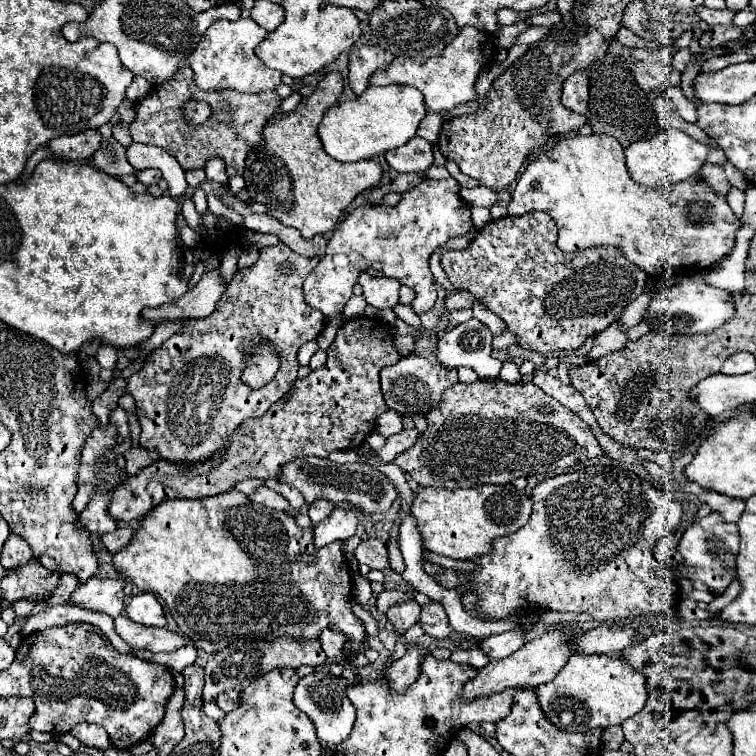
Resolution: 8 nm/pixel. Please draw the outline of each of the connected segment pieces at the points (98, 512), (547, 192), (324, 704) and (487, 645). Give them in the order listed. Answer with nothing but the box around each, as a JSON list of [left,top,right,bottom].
[[79,491,117,533],[507,133,743,277],[293,671,357,747],[481,627,525,661]]

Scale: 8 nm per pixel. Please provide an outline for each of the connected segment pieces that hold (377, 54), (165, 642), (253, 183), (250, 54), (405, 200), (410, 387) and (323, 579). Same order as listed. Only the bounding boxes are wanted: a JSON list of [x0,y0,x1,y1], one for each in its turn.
[[349,47,393,97],[115,615,185,651],[243,71,381,239],[189,17,283,93],[305,177,473,323],[381,355,457,415],[113,489,367,655]]

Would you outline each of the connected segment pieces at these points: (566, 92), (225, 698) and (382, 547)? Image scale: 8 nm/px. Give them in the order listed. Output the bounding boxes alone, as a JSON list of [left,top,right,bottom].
[[561,71,589,115],[215,691,241,713],[355,539,389,569]]

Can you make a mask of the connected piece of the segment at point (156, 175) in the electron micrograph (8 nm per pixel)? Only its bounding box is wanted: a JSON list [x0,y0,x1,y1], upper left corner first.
[137,169,161,185]

